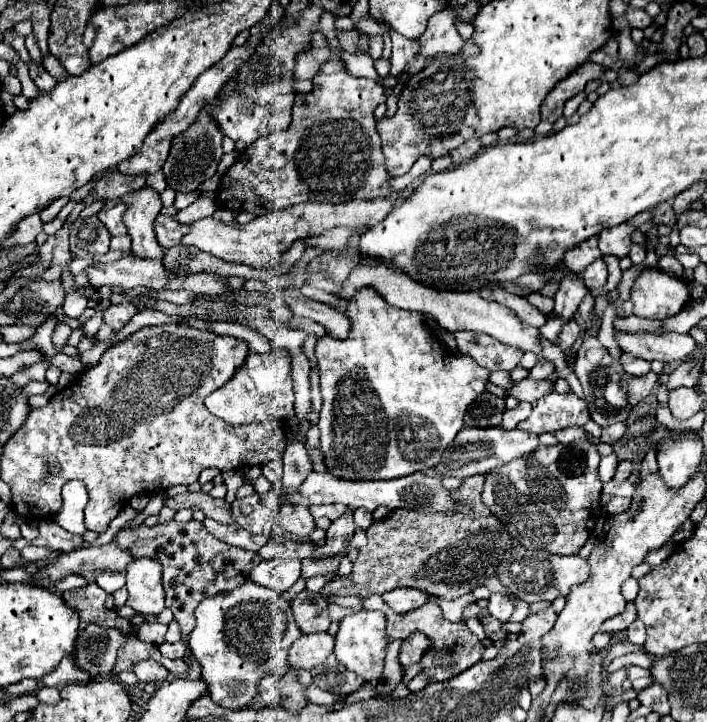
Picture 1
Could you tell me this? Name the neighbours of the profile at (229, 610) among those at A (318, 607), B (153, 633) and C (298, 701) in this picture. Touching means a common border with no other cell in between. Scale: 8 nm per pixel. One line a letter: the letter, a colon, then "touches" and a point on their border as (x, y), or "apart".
A: touches (294, 619)
B: apart
C: touches (264, 677)

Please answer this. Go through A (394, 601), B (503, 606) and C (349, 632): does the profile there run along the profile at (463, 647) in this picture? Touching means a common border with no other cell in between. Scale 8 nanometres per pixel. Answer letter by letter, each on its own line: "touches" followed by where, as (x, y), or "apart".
A: touches (396, 611)
B: apart
C: touches (378, 610)

